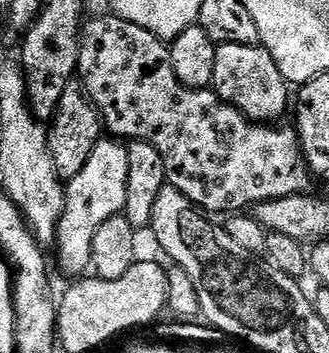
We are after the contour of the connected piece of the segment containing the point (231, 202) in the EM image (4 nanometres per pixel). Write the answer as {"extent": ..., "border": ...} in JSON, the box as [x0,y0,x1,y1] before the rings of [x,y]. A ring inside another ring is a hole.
{"extent":[77,17,312,215],"border":[[[109,17],[94,18],[91,22],[89,19],[83,25],[77,72],[82,89],[98,109],[107,135],[152,144],[164,160],[167,183],[175,186],[199,210],[211,215],[242,212],[245,206],[250,208],[259,202],[304,194],[311,189],[312,175],[293,125],[249,121],[213,89],[193,90],[180,84],[176,72],[172,72],[167,43],[148,32],[148,28],[140,28],[140,24]]]}

